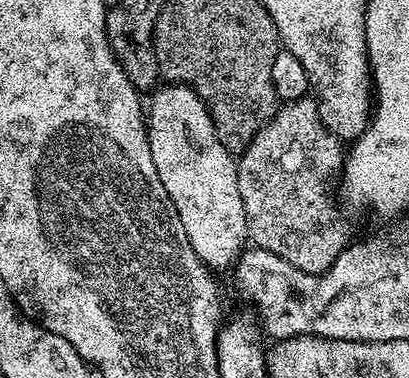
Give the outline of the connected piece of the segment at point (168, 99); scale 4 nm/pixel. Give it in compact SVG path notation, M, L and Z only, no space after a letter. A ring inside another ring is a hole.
M185 85L159 86L149 96L148 114L144 122L146 135L150 139L152 161L156 164L156 173L160 173L160 185L164 185L168 192L193 251L210 270L229 270L247 246L247 217L244 213L244 201L240 201L235 156L220 141L205 101L198 96L197 91Z

